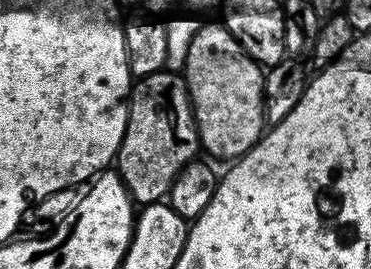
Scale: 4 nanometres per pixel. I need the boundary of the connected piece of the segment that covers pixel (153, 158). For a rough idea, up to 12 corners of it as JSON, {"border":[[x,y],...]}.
{"border":[[141,75],[116,172],[163,201],[199,150],[185,77]]}

